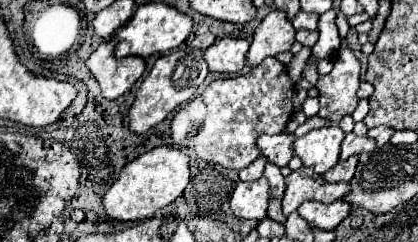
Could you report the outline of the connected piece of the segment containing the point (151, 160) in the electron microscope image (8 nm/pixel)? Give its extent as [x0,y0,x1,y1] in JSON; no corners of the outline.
[103,146,189,220]

